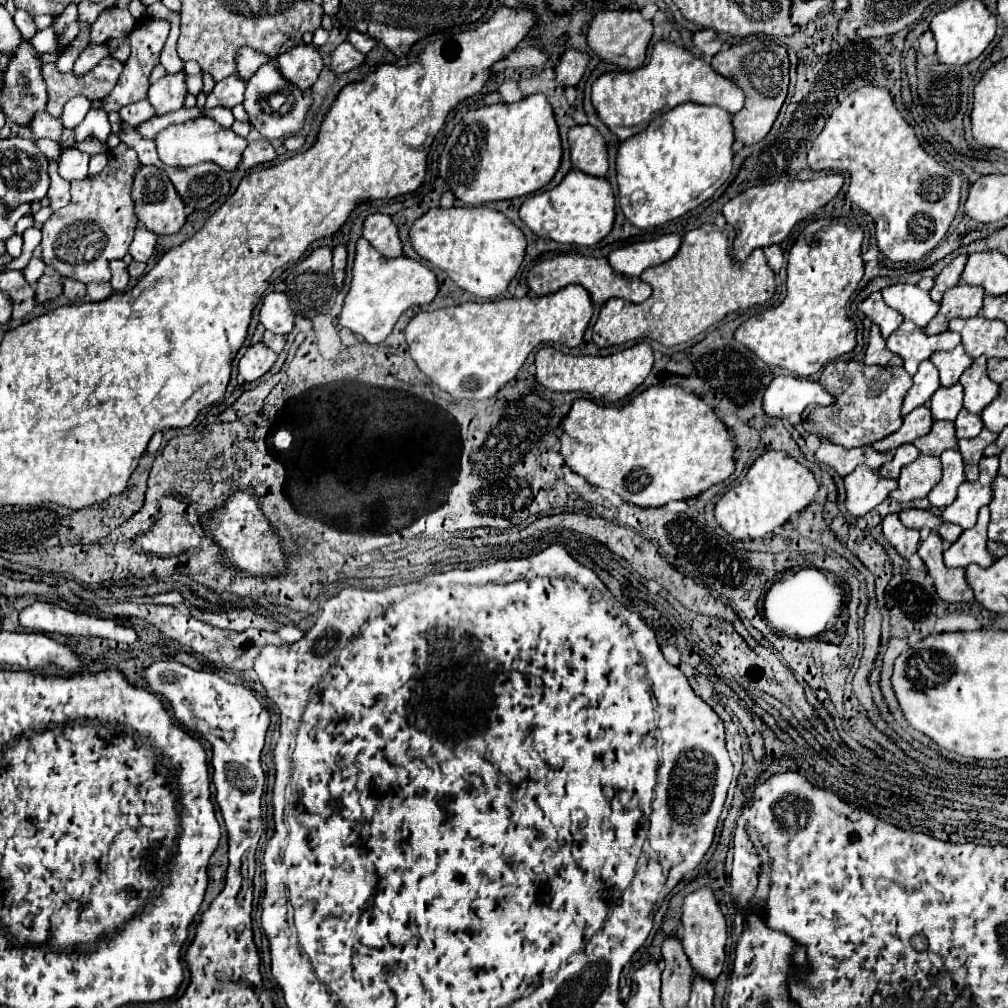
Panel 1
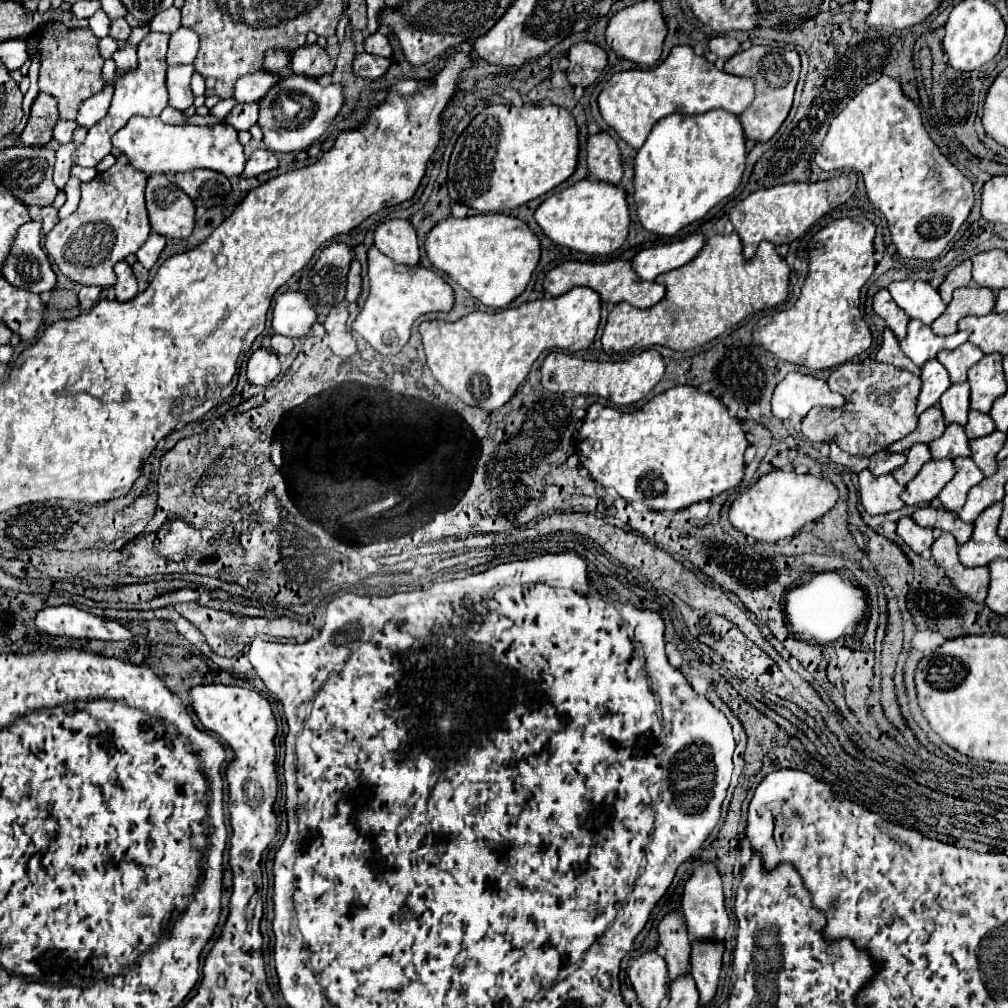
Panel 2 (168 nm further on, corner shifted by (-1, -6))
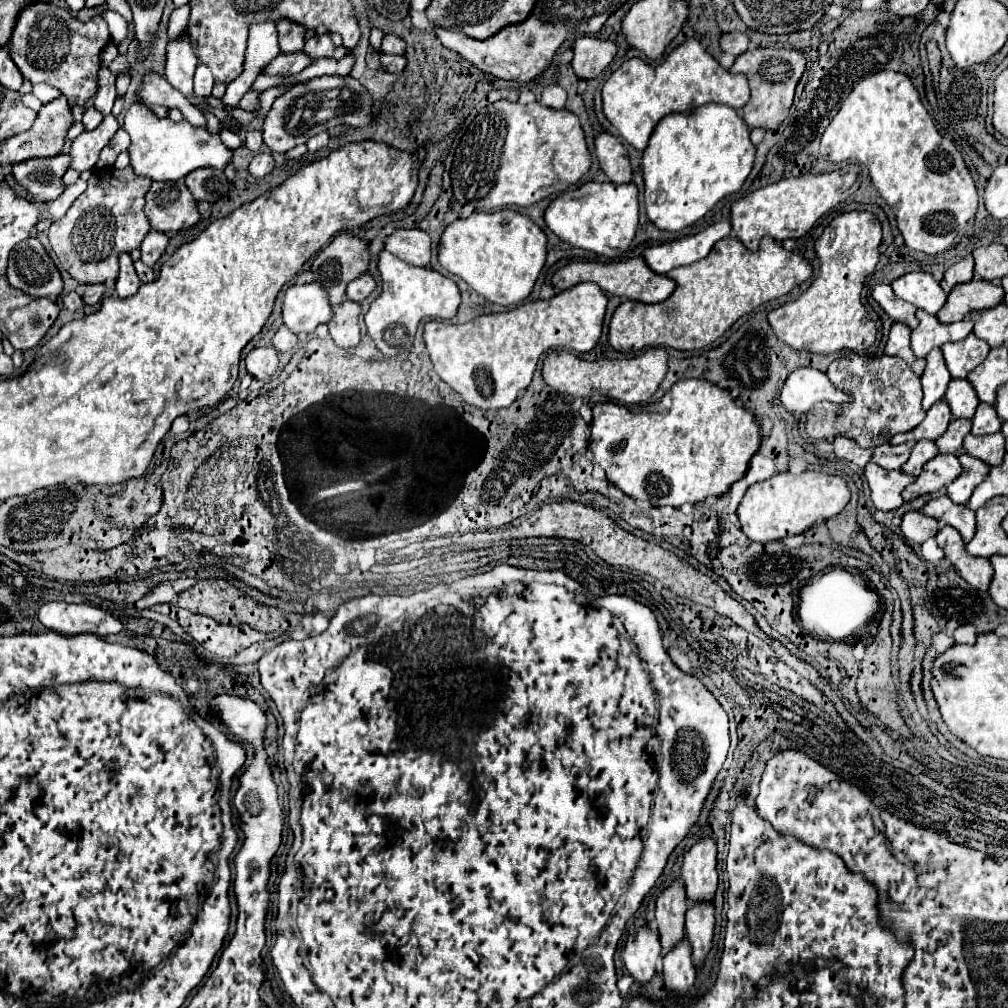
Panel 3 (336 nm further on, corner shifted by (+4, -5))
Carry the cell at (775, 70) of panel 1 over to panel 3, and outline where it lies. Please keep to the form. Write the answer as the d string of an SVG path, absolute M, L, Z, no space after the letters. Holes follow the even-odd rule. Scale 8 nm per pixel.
M751 49L741 53L733 67L729 69L731 73L745 73L751 81L751 99L749 103L741 109L741 117L743 121L755 129L777 129L781 125L781 121L787 117L791 103L793 103L793 95L795 95L795 87L805 71L805 57L799 51L793 49Z

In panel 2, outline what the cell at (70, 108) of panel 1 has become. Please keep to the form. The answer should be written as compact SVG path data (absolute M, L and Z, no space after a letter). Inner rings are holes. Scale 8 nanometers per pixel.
M106 60L102 66L104 88L98 94L94 94L92 98L88 98L86 102L82 102L82 108L78 110L78 118L76 118L76 122L80 126L92 128L100 118L106 116L106 110L110 108L110 100L114 94L114 72L116 72L114 60Z

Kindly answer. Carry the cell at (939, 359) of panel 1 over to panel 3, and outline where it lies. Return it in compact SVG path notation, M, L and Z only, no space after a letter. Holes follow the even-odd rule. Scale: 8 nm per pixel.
M971 333L959 343L941 345L941 351L943 351L951 377L965 379L971 369L975 369L979 363L983 363L983 359L989 353L989 345Z

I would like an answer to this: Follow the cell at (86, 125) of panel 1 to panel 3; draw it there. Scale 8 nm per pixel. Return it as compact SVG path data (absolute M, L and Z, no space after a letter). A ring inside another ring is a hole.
M143 105L129 107L123 129L131 137L129 155L133 171L153 181L177 181L199 167L215 167L223 171L233 159L233 151L225 147L219 133L209 133L207 127L193 127L189 121L177 123L171 119L159 119Z

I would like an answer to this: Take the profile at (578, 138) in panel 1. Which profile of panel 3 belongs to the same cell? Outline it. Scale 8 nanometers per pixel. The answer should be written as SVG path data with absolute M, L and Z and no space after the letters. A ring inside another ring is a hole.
M601 133L599 137L595 137L595 155L599 167L603 169L603 173L611 183L631 181L631 165L627 159L627 151L617 137L609 133Z

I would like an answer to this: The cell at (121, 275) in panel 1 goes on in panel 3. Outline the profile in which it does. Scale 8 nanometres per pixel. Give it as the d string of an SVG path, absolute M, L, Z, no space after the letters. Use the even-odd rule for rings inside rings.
M121 253L119 257L119 277L117 277L117 295L119 297L131 297L141 287L141 281L133 269L133 261L129 253Z

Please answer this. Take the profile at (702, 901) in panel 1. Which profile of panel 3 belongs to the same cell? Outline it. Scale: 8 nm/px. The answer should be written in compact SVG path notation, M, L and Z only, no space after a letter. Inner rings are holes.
M703 839L695 843L681 867L681 879L685 883L685 893L689 903L711 903L715 899L717 891L717 869L715 869L715 857L717 857L717 845L711 839Z

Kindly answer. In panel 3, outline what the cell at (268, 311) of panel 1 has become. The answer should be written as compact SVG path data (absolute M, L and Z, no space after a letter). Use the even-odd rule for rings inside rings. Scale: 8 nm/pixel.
M319 283L291 285L283 295L281 319L293 333L313 333L317 325L333 317L327 291Z

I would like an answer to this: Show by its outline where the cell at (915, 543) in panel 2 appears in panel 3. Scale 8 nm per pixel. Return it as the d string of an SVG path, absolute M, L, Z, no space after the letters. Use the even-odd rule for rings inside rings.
M909 511L903 515L901 533L911 543L925 543L929 537L937 535L937 521L933 517L925 517L921 511Z

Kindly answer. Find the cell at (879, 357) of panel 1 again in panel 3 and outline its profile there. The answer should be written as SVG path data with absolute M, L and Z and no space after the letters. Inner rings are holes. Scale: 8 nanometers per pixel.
M893 323L883 353L885 355L893 355L893 357L901 357L915 373L921 373L921 365L925 365L925 363L921 363L913 355L911 347L909 347L909 333L911 333L911 329L905 327L903 323Z

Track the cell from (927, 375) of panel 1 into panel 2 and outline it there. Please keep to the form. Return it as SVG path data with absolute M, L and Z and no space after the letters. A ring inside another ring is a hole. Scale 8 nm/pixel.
M928 360L924 366L922 366L922 392L920 392L920 398L918 398L918 408L916 408L916 414L922 414L924 410L928 410L930 406L938 404L940 396L948 390L948 386L952 384L950 378L948 378L948 370L936 360Z

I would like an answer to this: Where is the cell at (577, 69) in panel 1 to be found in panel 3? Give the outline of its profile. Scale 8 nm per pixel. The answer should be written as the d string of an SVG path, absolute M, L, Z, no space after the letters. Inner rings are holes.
M577 37L573 43L575 57L571 61L573 71L579 79L595 79L615 57L617 45L613 41L593 39L593 37Z

